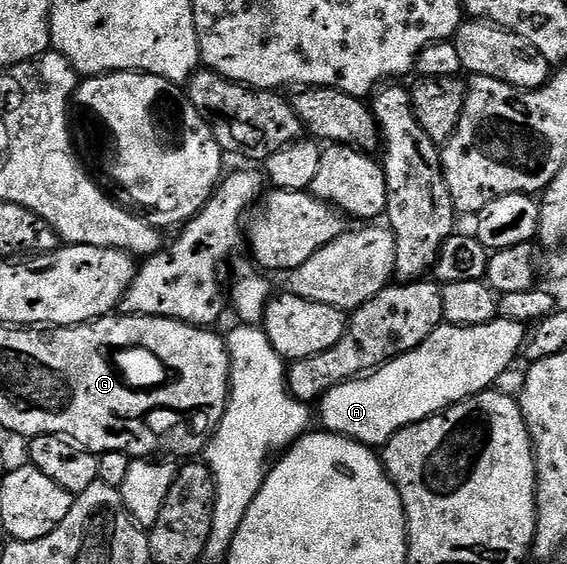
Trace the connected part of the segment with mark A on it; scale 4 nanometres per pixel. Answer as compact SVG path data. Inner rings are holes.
M499 316L477 326L441 324L433 334L426 336L426 340L422 340L422 344L418 344L418 348L390 359L385 366L378 366L359 378L351 378L349 382L330 388L330 392L326 392L323 398L319 399L318 422L324 425L321 427L327 433L353 438L363 446L382 448L402 428L440 414L462 400L473 398L475 394L495 387L498 376L513 369L515 362L512 361L521 357L525 337L525 323L511 322Z

